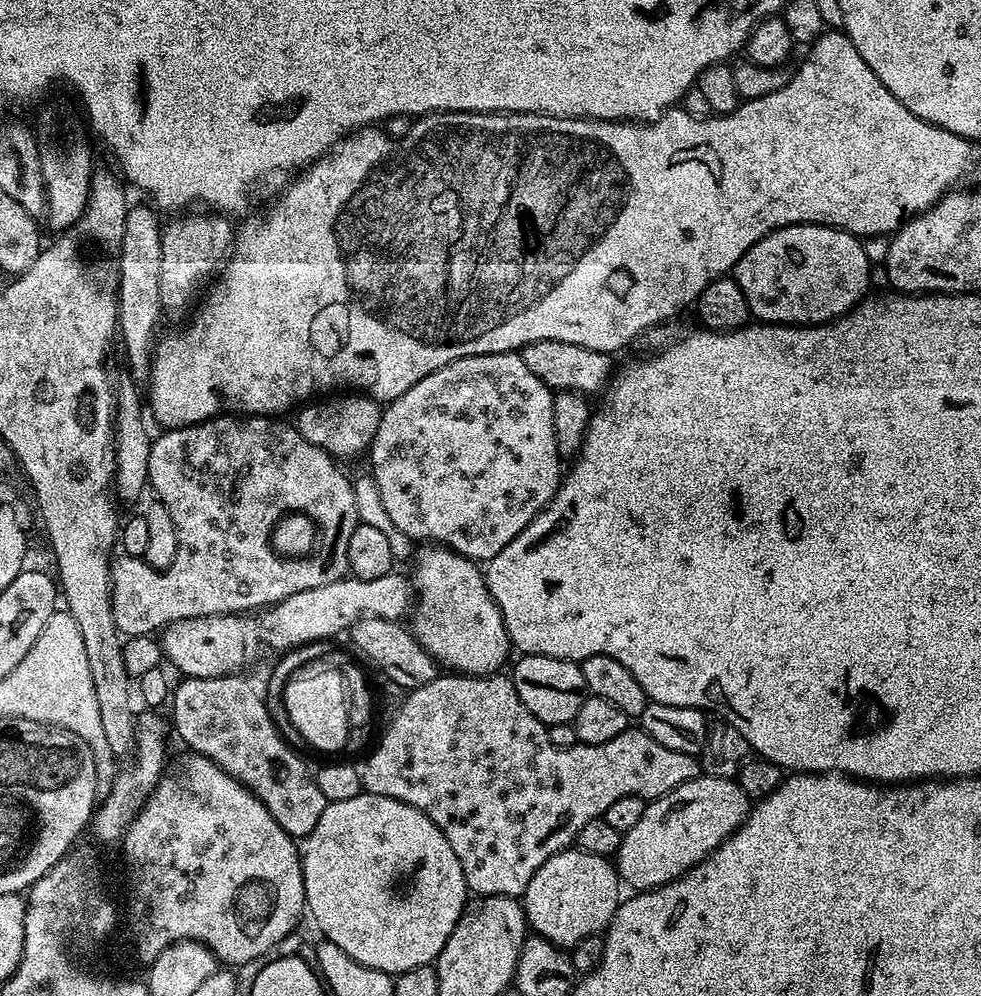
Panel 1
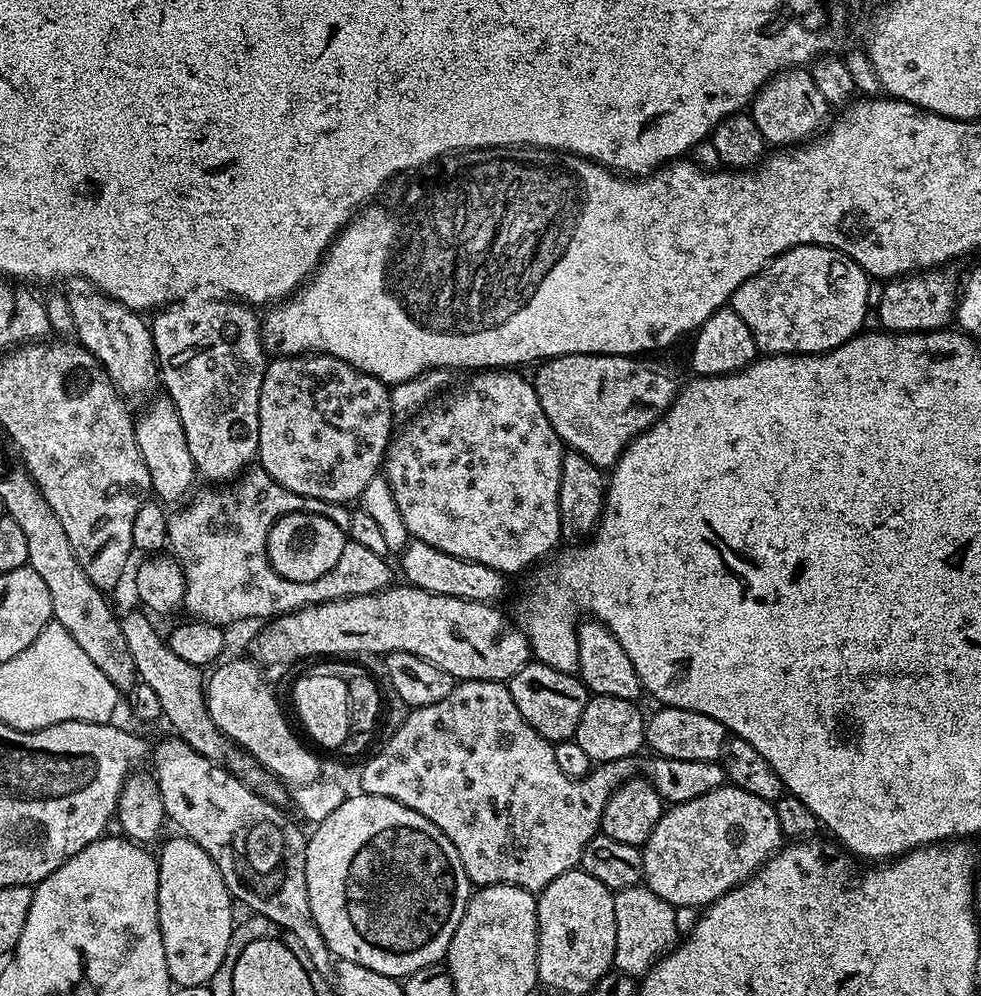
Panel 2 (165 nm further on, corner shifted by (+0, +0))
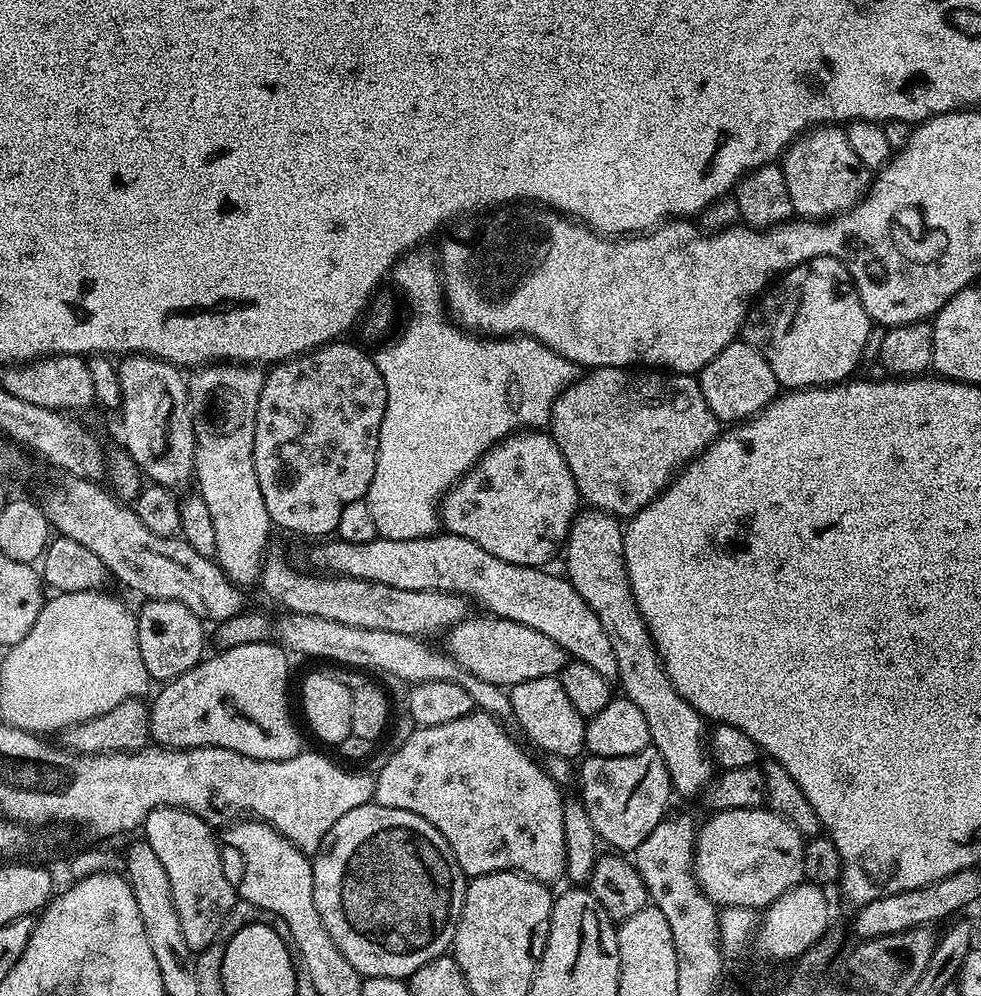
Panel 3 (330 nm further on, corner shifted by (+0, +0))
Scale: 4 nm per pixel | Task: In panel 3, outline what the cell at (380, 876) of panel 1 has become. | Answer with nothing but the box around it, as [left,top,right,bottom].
[312,802,466,980]

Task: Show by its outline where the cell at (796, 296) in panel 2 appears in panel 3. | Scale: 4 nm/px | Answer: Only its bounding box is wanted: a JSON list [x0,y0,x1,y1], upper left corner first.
[742,256,873,389]

